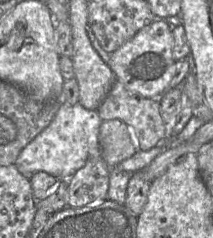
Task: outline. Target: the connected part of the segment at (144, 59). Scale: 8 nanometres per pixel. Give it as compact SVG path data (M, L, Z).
M156 18L140 29L129 41L110 54L108 62L116 80L143 97L158 99L168 89L173 74L172 27L166 19Z

